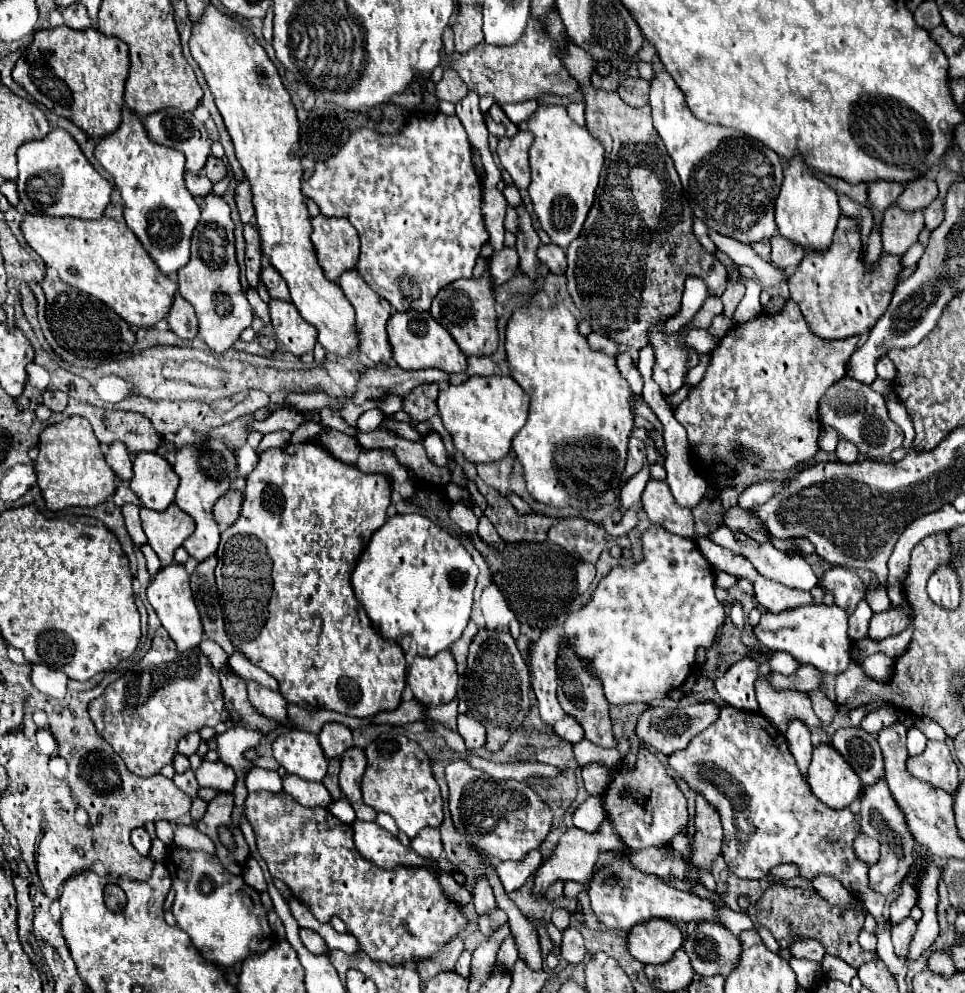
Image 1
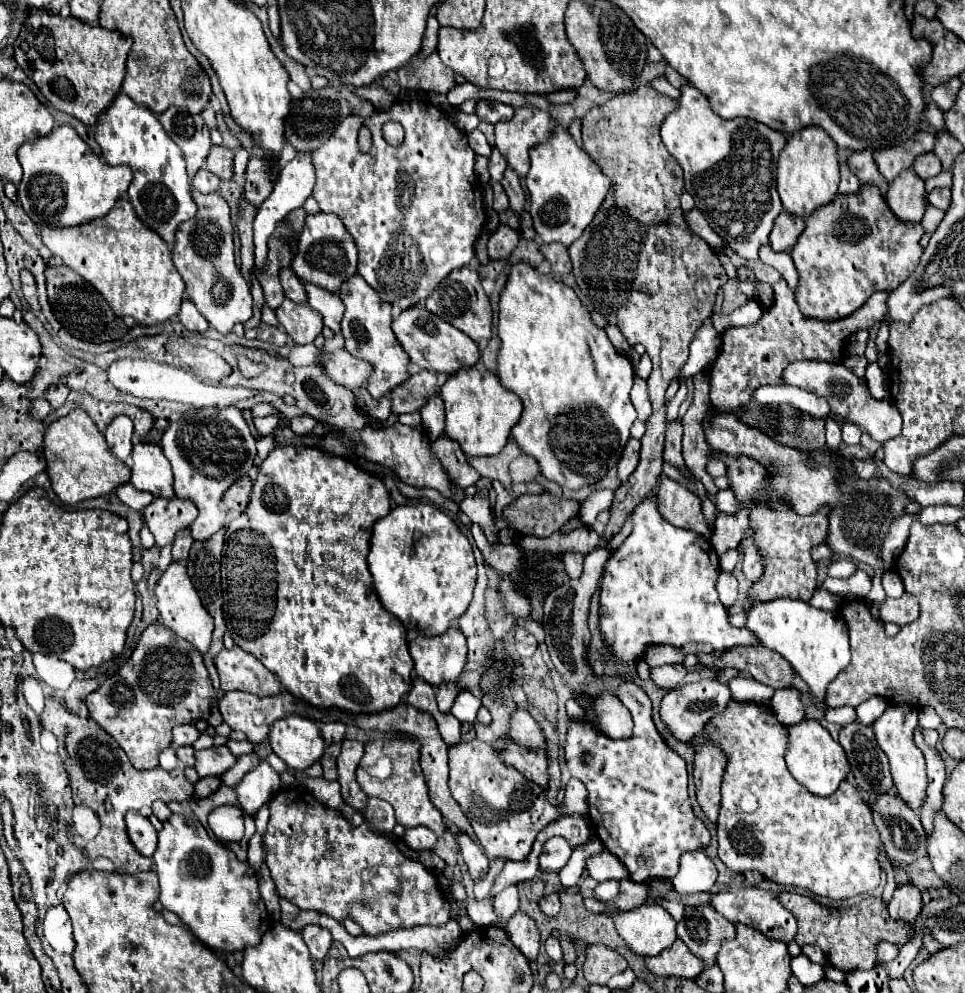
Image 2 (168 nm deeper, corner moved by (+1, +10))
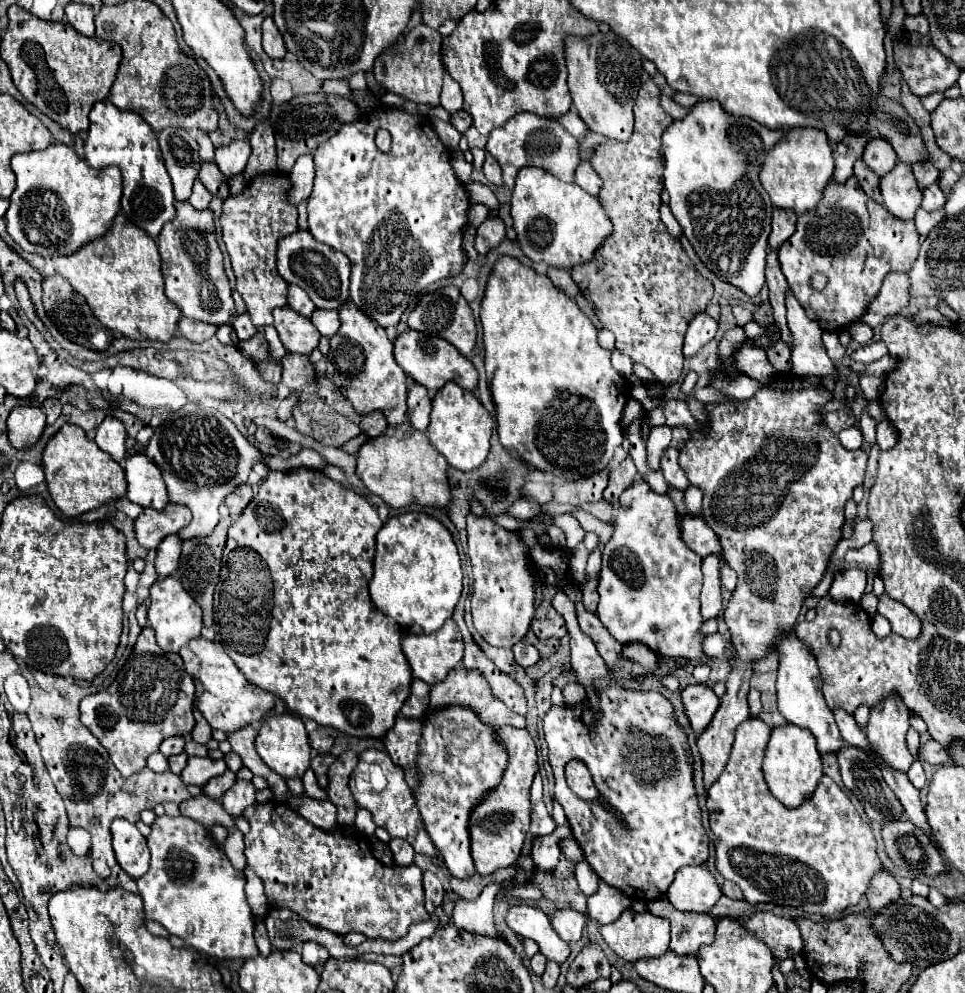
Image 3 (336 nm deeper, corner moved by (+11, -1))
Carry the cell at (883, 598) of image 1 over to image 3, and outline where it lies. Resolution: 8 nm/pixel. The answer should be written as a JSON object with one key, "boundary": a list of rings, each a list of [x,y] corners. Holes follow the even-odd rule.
{"boundary":[[[843,569],[835,575],[829,595],[835,603],[859,603],[867,585],[867,573],[863,569]]]}

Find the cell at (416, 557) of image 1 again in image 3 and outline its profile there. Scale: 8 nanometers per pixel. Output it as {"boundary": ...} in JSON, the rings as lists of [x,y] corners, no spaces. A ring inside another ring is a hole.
{"boundary":[[[421,511],[389,517],[377,533],[373,567],[375,573],[369,583],[371,599],[405,635],[435,633],[453,615],[463,589],[463,573],[457,545],[449,529],[437,519]]]}

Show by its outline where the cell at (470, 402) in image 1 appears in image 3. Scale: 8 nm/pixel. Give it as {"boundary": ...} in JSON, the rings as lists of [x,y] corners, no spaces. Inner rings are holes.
{"boundary":[[[447,383],[433,397],[431,423],[427,429],[429,441],[447,459],[451,467],[459,471],[471,471],[483,465],[489,453],[489,441],[491,441],[493,429],[495,429],[495,421],[491,413],[483,407],[483,403],[477,401],[477,397],[471,391],[455,383]]]}

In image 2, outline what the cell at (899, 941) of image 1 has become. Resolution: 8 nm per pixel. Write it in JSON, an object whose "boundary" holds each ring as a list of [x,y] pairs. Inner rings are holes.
{"boundary":[[[903,884],[893,892],[893,898],[889,900],[889,914],[891,918],[901,918],[901,920],[909,920],[913,922],[917,918],[917,914],[923,908],[921,902],[921,890],[913,884]]]}

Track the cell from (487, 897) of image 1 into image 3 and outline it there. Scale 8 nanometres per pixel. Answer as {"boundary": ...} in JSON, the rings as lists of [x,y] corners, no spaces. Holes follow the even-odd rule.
{"boundary":[[[451,705],[447,709],[429,713],[425,719],[419,755],[421,787],[415,793],[425,829],[439,849],[449,873],[457,879],[475,875],[475,865],[469,853],[467,821],[471,809],[481,797],[499,785],[501,773],[507,765],[507,755],[495,739],[495,731],[481,723],[469,707]]]}

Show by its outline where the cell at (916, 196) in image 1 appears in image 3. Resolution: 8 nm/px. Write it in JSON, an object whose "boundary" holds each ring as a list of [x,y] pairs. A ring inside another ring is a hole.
{"boundary":[[[919,161],[919,163],[915,163],[915,165],[913,165],[913,175],[915,175],[915,179],[917,179],[919,187],[921,187],[921,189],[925,189],[927,185],[931,185],[931,183],[935,183],[935,181],[937,181],[939,171],[937,171],[929,161]]]}

